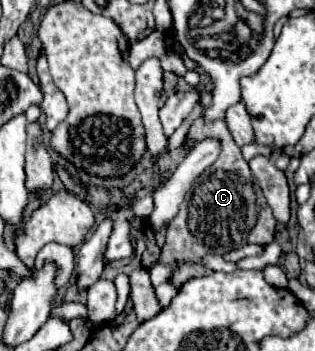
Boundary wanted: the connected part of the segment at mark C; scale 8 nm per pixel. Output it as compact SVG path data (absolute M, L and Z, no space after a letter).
M198 117L192 121L186 137L194 141L218 139L220 155L212 163L212 167L208 167L194 181L182 207L184 215L178 215L168 225L166 245L160 253L160 263L172 267L172 277L168 281L174 287L184 285L192 277L204 277L212 273L202 263L204 255L224 255L248 243L270 243L276 229L272 209L268 207L260 185L256 185L256 179L252 177L252 171L244 161L240 147L232 141L224 121L206 121L204 117Z

